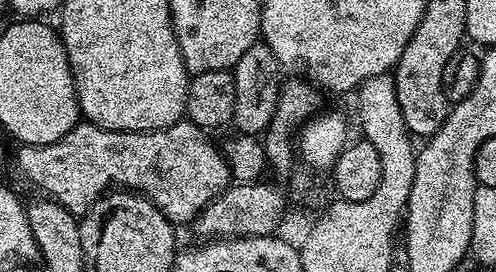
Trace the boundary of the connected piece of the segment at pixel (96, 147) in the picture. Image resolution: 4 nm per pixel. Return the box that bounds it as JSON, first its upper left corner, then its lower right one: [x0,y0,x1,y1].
[16,120,230,224]

